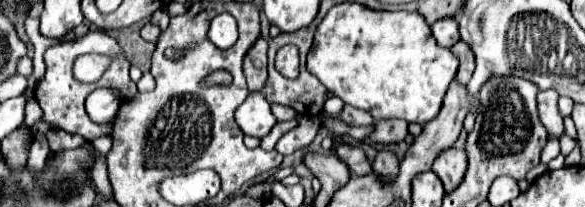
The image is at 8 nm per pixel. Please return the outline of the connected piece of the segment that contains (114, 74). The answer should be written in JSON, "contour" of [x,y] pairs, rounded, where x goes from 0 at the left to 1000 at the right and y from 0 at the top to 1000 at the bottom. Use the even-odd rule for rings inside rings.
{"contour":[[[154,145],[150,164],[130,184],[130,193],[120,193],[120,203],[103,203],[103,213],[92,213],[79,242],[75,261],[75,290],[79,290],[79,367],[75,386],[62,415],[62,483],[72,522],[72,580],[82,589],[85,609],[92,618],[103,618],[109,638],[120,638],[120,647],[140,647],[147,676],[161,676],[168,657],[178,657],[178,647],[188,647],[191,638],[191,599],[164,599],[150,570],[147,551],[147,522],[144,522],[144,493],[150,473],[154,444],[161,444],[164,425],[198,425],[209,444],[212,483],[226,483],[232,454],[236,454],[236,425],[232,406],[222,386],[219,367],[219,329],[222,329],[222,300],[215,290],[205,213],[178,145]],[[140,261],[178,261],[178,271],[188,271],[191,300],[185,319],[185,338],[174,357],[174,377],[168,377],[164,396],[157,406],[144,406],[144,396],[133,396],[123,357],[123,319],[126,319],[126,290]]]}

